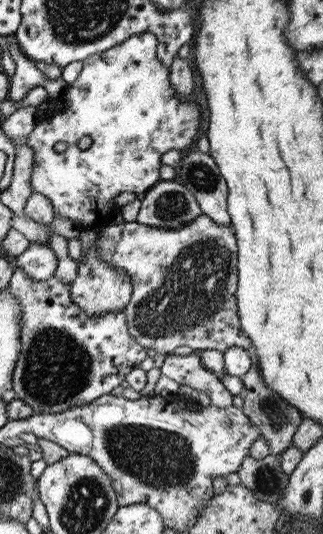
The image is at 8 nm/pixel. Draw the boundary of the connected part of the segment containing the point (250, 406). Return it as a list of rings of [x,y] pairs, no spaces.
[[[252,361],[252,367],[245,376],[243,376],[243,412],[250,418],[252,423],[257,425],[260,430],[260,436],[263,437],[271,449],[271,455],[281,455],[288,446],[292,445],[292,440],[297,427],[302,423],[302,412],[292,407],[285,399],[282,399],[263,378],[259,363]]]

